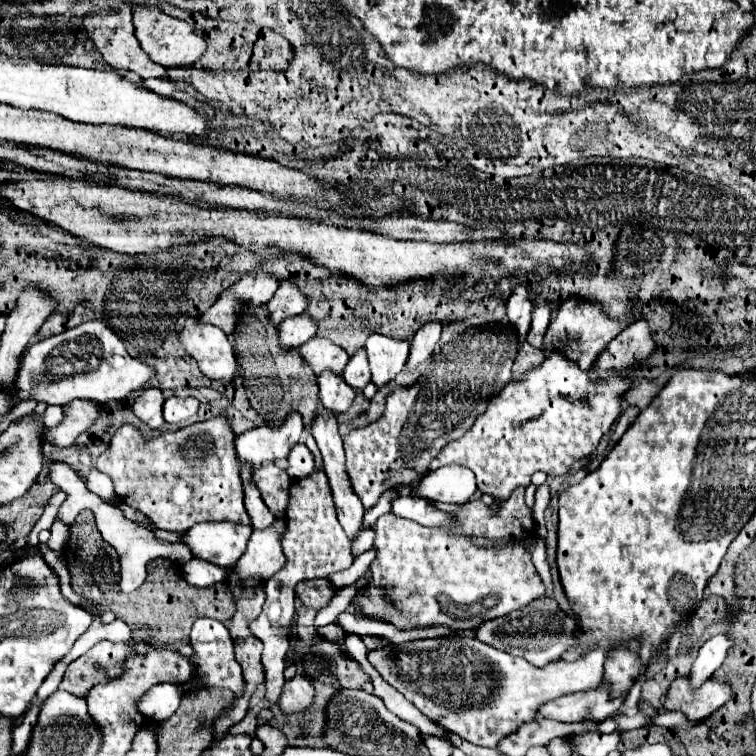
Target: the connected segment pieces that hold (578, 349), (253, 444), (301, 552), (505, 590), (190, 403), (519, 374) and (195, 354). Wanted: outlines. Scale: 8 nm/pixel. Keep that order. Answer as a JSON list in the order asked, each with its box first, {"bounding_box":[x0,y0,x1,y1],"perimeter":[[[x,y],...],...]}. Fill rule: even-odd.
[{"bounding_box":[544,300,624,370],"perimeter":[[[568,300],[568,304],[562,306],[560,312],[556,312],[554,322],[550,322],[548,332],[544,336],[544,350],[558,350],[560,346],[564,348],[564,354],[568,360],[576,362],[580,366],[580,370],[588,370],[590,364],[594,362],[594,358],[606,348],[608,340],[612,340],[612,336],[618,336],[620,330],[624,330],[624,322],[610,318],[600,304],[572,304]]]},{"bounding_box":[234,412,302,468],"perimeter":[[[292,412],[280,428],[258,426],[246,430],[244,434],[234,438],[236,456],[240,462],[246,462],[254,468],[262,466],[264,462],[274,462],[278,458],[286,458],[298,438],[302,436],[302,418],[298,412]]]},{"bounding_box":[250,470,352,704],"perimeter":[[[324,470],[312,472],[306,478],[294,480],[292,492],[290,492],[290,504],[286,512],[286,532],[282,538],[282,552],[286,556],[286,564],[280,572],[276,572],[264,586],[266,590],[266,602],[262,608],[262,614],[250,624],[250,630],[256,638],[264,642],[262,652],[262,664],[264,664],[264,676],[266,676],[266,698],[270,704],[278,704],[282,686],[286,682],[284,678],[284,654],[290,648],[290,642],[286,638],[286,626],[292,622],[294,616],[294,588],[300,580],[310,578],[326,578],[332,572],[346,570],[352,564],[352,552],[350,552],[350,540],[346,532],[340,528],[340,522],[336,518],[336,508],[328,484],[328,476]]]},{"bounding_box":[352,488,546,630],"perimeter":[[[524,488],[512,492],[506,502],[500,502],[500,512],[492,512],[482,500],[466,502],[454,512],[456,526],[452,532],[444,528],[426,528],[412,520],[398,518],[394,514],[382,514],[374,524],[376,558],[370,564],[370,576],[364,588],[356,592],[352,604],[362,610],[364,616],[386,620],[398,630],[448,626],[452,630],[474,630],[486,620],[494,620],[512,610],[528,606],[532,600],[544,596],[546,586],[532,562],[528,542],[535,534],[534,514],[524,502]],[[466,536],[484,536],[494,540],[492,546],[476,546]]]},{"bounding_box":[164,396,198,424],"perimeter":[[[168,396],[164,402],[164,420],[170,424],[178,424],[182,420],[188,420],[192,414],[198,412],[198,400],[196,398],[178,398]]]},{"bounding_box":[511,340,545,381],"perimeter":[[[526,340],[521,344],[512,369],[511,381],[525,379],[526,372],[534,366],[540,364],[545,358],[545,351],[531,346]]]},{"bounding_box":[182,318,238,384],"perimeter":[[[188,318],[182,332],[182,344],[186,352],[198,362],[202,374],[210,380],[232,384],[238,378],[238,364],[232,342],[220,328],[212,324],[200,324],[198,318]]]}]

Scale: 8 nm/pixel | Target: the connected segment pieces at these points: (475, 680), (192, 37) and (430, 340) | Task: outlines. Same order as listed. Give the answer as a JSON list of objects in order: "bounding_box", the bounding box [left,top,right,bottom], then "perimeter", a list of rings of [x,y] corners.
[{"bounding_box":[368,636,608,748],"perimeter":[[[458,636],[458,638],[436,638],[436,640],[414,640],[404,644],[388,644],[384,648],[368,650],[368,662],[380,672],[380,676],[392,684],[398,692],[402,692],[424,716],[442,728],[456,732],[470,744],[498,748],[498,742],[510,734],[514,734],[524,722],[536,718],[536,708],[556,696],[566,692],[592,690],[602,684],[604,660],[608,648],[600,646],[574,662],[550,662],[542,668],[528,664],[524,658],[508,656],[492,646],[478,642],[474,636]]]},{"bounding_box":[134,6,206,68],"perimeter":[[[142,6],[134,8],[134,26],[136,26],[136,38],[140,40],[146,54],[164,68],[188,68],[196,60],[200,60],[206,50],[204,38],[194,34],[188,22],[170,18],[162,14],[158,8],[142,8]]]},{"bounding_box":[406,322,442,372],"perimeter":[[[428,322],[424,328],[420,328],[420,332],[416,332],[416,336],[410,342],[410,356],[406,362],[408,372],[416,370],[418,364],[422,364],[426,358],[430,358],[436,352],[440,332],[442,332],[442,324],[438,322]]]}]

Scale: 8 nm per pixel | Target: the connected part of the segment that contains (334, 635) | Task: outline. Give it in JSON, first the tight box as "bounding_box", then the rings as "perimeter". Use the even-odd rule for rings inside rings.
{"bounding_box":[318,624,344,646],"perimeter":[[[340,624],[322,626],[322,628],[318,628],[318,632],[320,632],[320,636],[322,636],[324,640],[334,642],[334,644],[338,644],[338,646],[344,646],[344,630],[342,630]]]}

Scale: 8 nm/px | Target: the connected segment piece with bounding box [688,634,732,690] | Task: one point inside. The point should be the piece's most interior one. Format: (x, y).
(713, 651)

